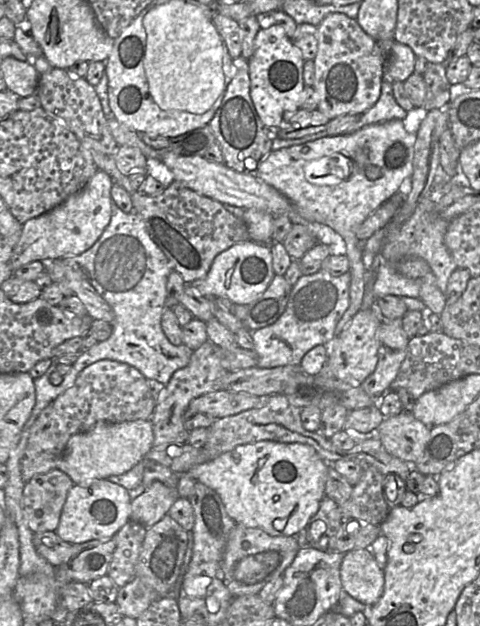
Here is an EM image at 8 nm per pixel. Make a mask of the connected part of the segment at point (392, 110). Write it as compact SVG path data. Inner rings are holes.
M383 80L378 101L363 112L358 121L346 130L345 134L358 131L364 126L386 122L393 119L404 120L407 112L396 102L393 96L392 82Z

